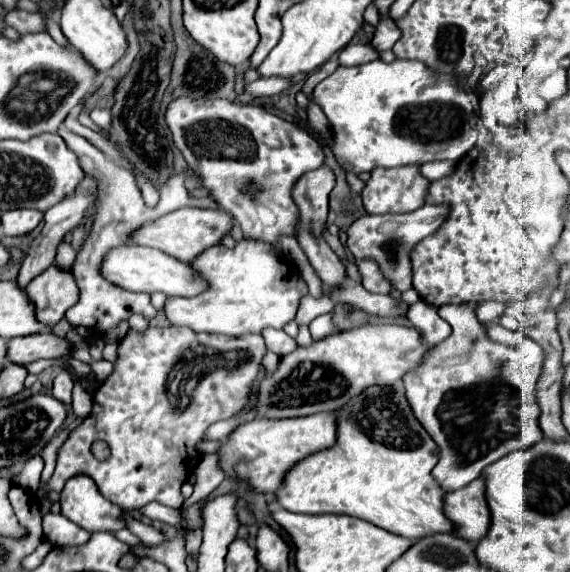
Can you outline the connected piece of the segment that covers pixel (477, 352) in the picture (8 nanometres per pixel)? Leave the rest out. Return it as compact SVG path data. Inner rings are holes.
M477 302L441 306L439 316L451 324L451 336L437 344L417 370L403 378L415 418L441 448L433 478L447 492L467 486L505 454L543 440L541 428L537 428L541 410L537 408L535 388L543 372L545 350L529 336L523 336L527 346L517 348L493 342L485 328L477 324L475 306ZM483 344L495 344L495 352L483 352Z

